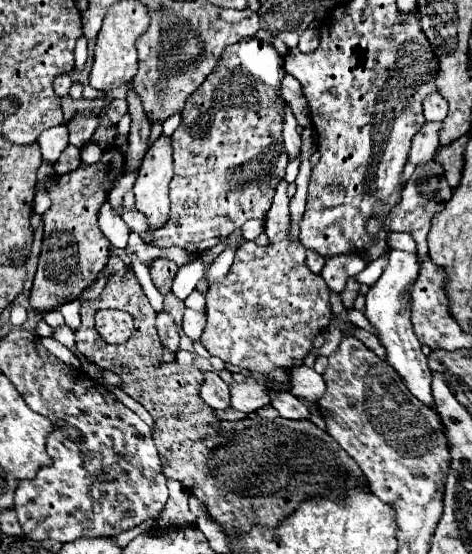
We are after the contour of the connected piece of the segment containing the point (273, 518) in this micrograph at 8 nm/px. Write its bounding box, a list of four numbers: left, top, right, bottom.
[75,269,365,535]

